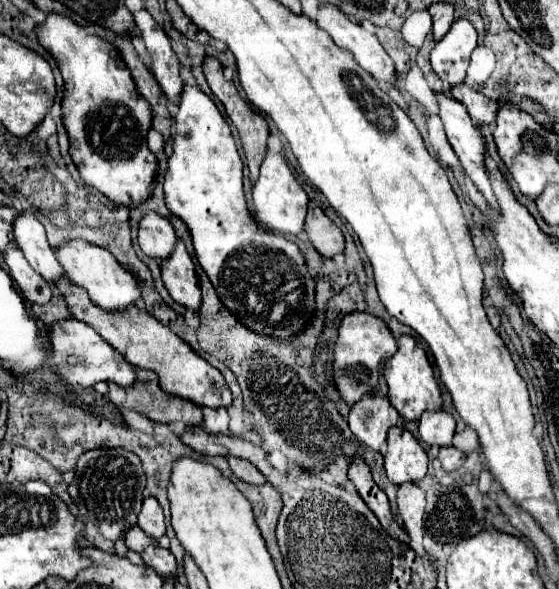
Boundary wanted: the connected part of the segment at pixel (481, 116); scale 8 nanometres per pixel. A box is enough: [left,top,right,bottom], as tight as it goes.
[450,84,498,126]

